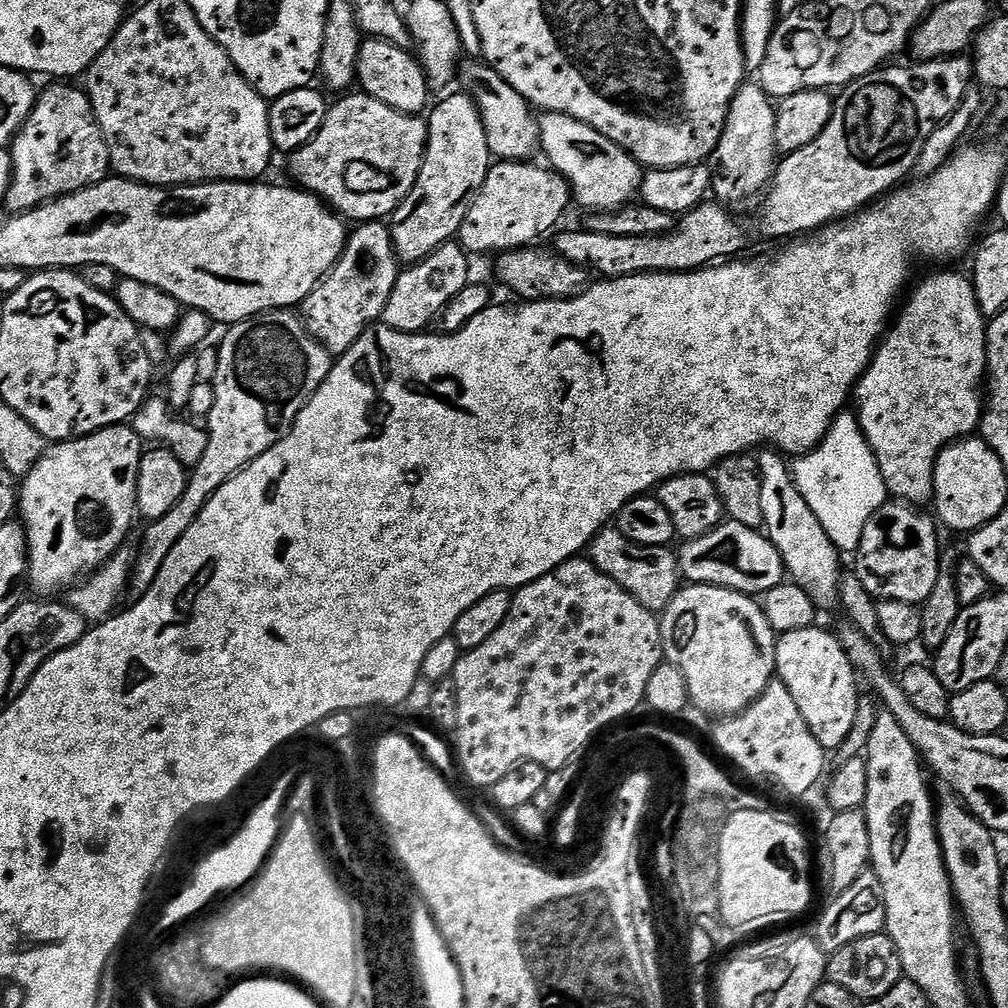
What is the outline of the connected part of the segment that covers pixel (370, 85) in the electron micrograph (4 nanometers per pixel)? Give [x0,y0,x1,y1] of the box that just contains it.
[356,39,430,114]

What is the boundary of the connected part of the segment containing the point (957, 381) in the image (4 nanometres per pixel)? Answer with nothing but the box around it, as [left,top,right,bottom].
[854,272,988,506]

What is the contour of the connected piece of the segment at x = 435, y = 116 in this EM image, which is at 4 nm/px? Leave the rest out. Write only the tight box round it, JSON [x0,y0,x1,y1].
[390,91,494,266]

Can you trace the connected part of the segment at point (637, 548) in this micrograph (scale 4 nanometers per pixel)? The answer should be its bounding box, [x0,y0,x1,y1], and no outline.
[591,526,682,614]

